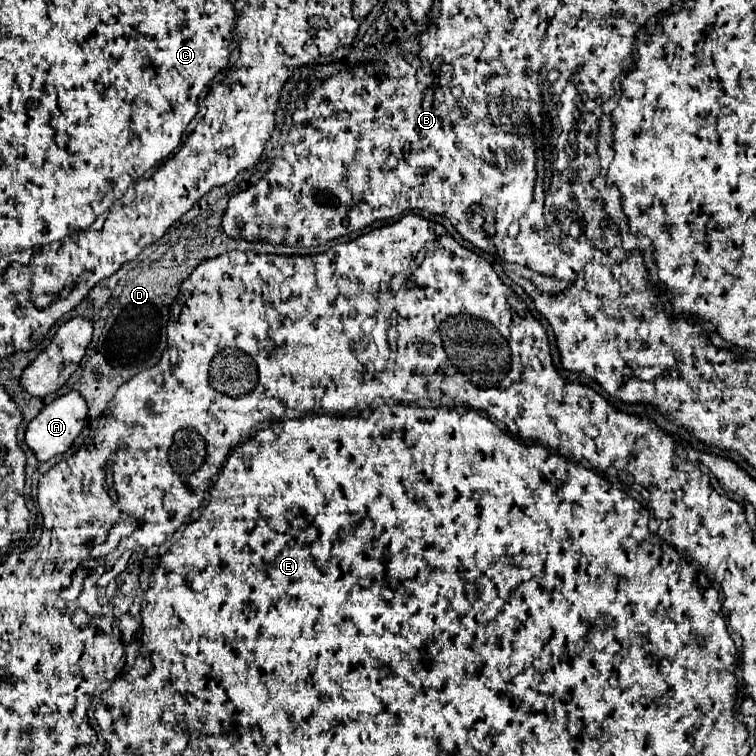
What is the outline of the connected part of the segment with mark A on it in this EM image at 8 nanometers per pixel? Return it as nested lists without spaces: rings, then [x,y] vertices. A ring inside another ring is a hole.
[[[70,390],[58,396],[54,402],[50,402],[26,428],[26,444],[36,454],[38,462],[46,462],[56,454],[64,454],[86,426],[86,414],[88,414],[86,400],[76,390]]]

